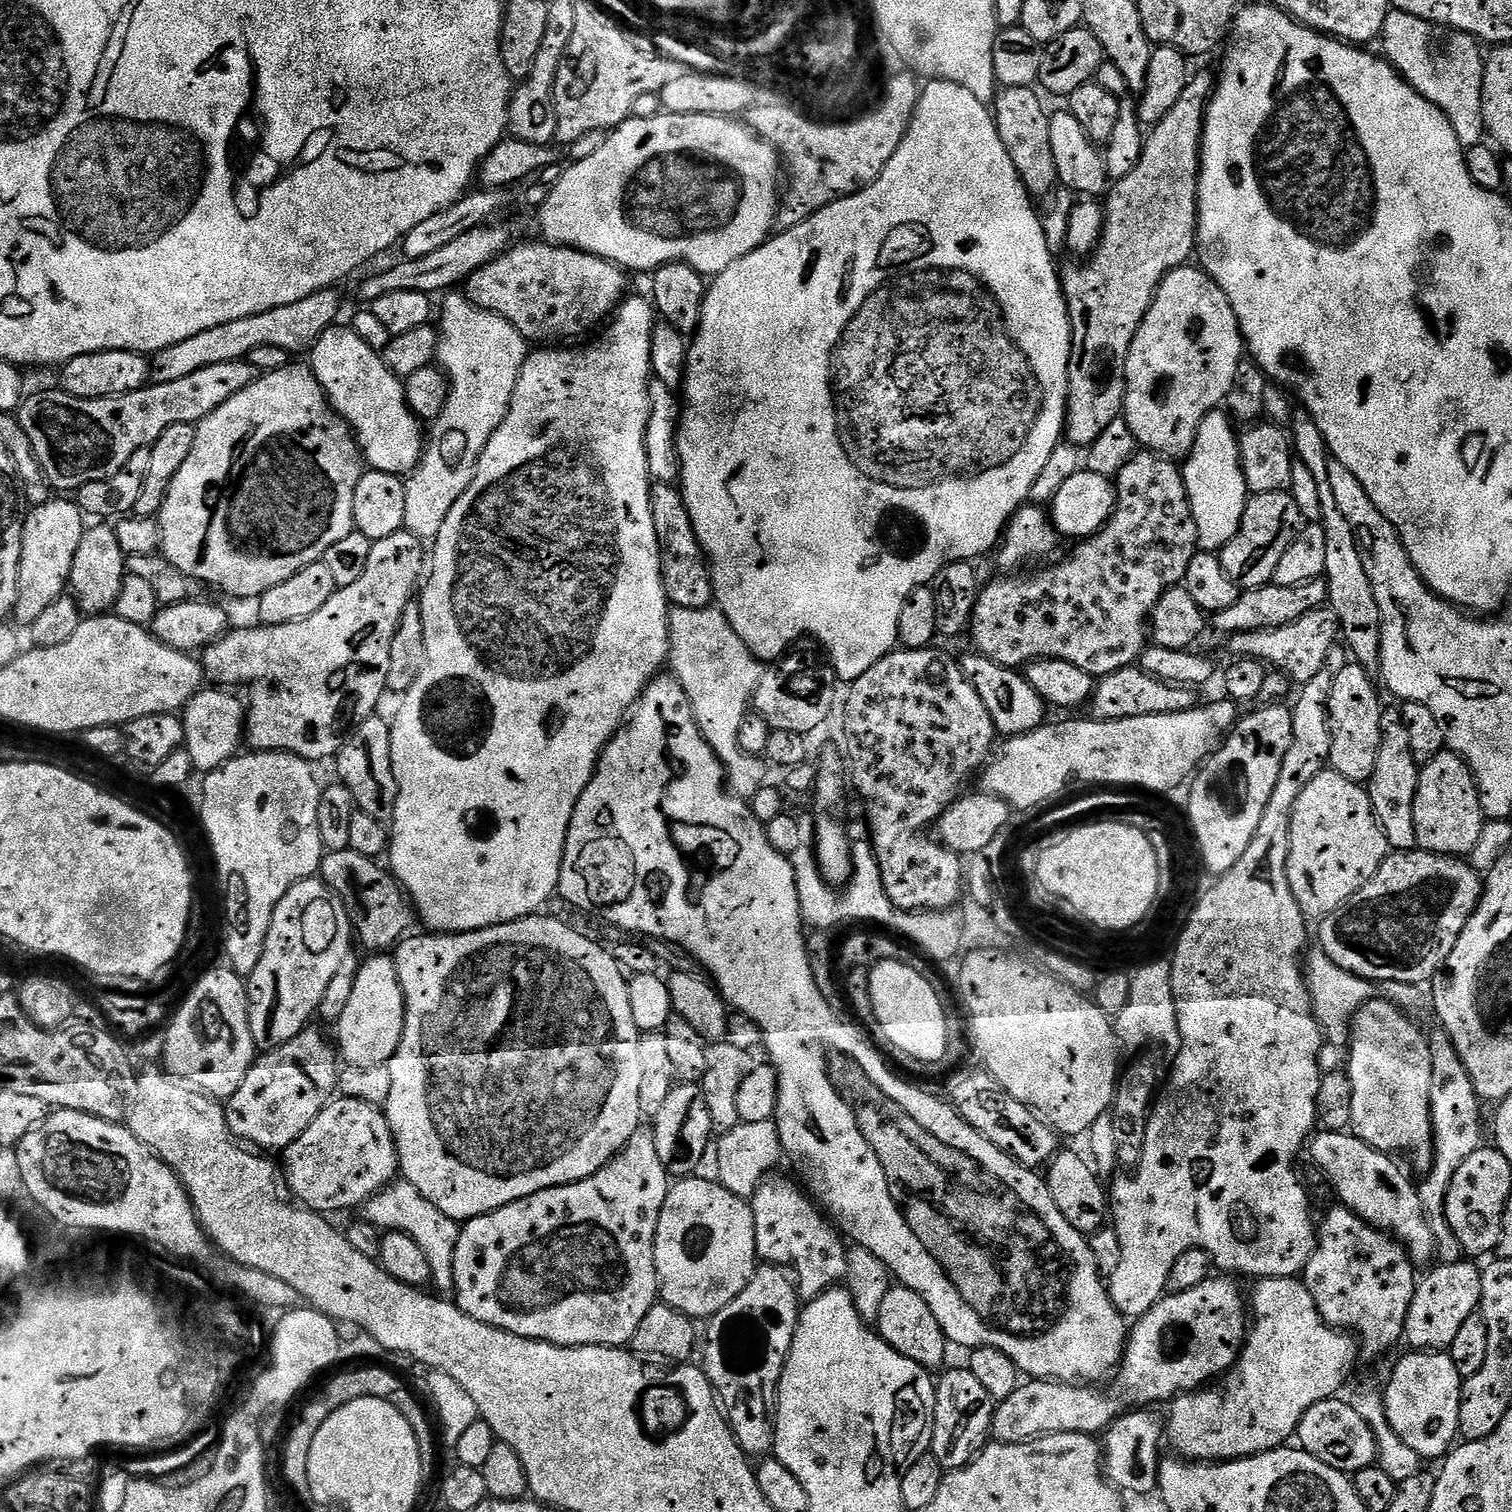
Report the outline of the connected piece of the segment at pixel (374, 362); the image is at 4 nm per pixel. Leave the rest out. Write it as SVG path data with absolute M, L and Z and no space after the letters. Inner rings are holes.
M333 326L326 329L322 338L318 338L318 342L312 347L310 353L312 372L318 378L322 390L327 394L332 409L352 429L367 467L374 472L385 472L401 478L407 477L416 469L421 456L424 455L426 435L424 436L423 430L420 429L423 428L421 421L417 420L416 415L410 410L404 393L404 380L394 375L386 366L383 355L370 350L370 346L366 346L366 342L362 342L362 338L358 338L358 334L352 331L351 327L340 327Z

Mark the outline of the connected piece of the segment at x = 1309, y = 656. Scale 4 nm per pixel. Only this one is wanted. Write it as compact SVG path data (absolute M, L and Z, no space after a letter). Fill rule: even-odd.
M1327 606L1310 610L1310 614L1302 614L1298 622L1290 622L1281 628L1264 628L1261 632L1238 632L1231 637L1228 648L1236 658L1262 660L1265 665L1279 670L1288 677L1289 681L1303 686L1315 678L1318 670L1326 666L1326 654L1337 647L1341 639L1338 614Z

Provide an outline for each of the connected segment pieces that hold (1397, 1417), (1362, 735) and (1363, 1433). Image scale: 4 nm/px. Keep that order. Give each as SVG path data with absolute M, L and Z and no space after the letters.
M1419 1350L1407 1354L1409 1356L1397 1362L1388 1380L1388 1388L1383 1389L1386 1418L1411 1450L1416 1451L1425 1461L1439 1461L1447 1457L1458 1440L1462 1378L1451 1355Z
M1345 662L1334 678L1334 690L1330 690L1330 768L1344 778L1350 778L1355 784L1371 780L1374 766L1378 766L1382 703L1372 684L1375 684L1373 677L1369 676L1362 665Z
M1335 1398L1318 1402L1314 1406L1310 1406L1310 1410L1306 1410L1298 1429L1298 1444L1303 1451L1326 1462L1326 1466L1345 1474L1351 1474L1363 1468L1371 1468L1377 1463L1375 1435L1371 1426L1362 1420L1357 1411Z

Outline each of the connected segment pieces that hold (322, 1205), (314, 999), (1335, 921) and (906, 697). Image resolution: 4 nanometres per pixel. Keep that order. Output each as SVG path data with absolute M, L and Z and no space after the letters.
M336 1098L329 1102L322 1114L318 1114L318 1118L314 1118L314 1122L306 1126L306 1130L297 1140L284 1149L282 1159L282 1180L287 1191L303 1207L321 1214L344 1212L347 1208L359 1209L380 1189L387 1188L397 1179L400 1167L400 1159L396 1156L396 1143L383 1111L377 1105L369 1104L367 1100L347 1098Z
M303 880L284 895L282 902L278 902L274 910L274 918L270 922L258 966L254 966L254 970L246 977L250 1034L257 1049L267 1050L282 1046L313 1023L314 1017L320 1011L322 994L326 994L326 986L330 986L330 981L334 979L340 963L346 959L346 954L353 951L352 940L354 944L352 921L348 918L348 912L323 880Z
M1419 850L1389 851L1378 874L1374 874L1374 878L1370 878L1370 882L1366 882L1366 886L1355 892L1341 908L1319 921L1319 951L1342 966L1342 970L1361 976L1364 980L1389 980L1419 986L1431 981L1443 969L1446 958L1454 950L1466 922L1470 922L1480 901L1482 876L1468 862L1464 858L1439 856Z
M936 646L926 648L904 648L903 650L893 650L888 655L883 656L873 668L866 670L862 678L851 681L848 692L848 701L844 704L844 736L848 739L848 760L850 765L850 784L856 787L856 792L860 796L868 799L868 828L872 831L870 843L876 852L876 861L882 874L882 884L886 894L896 909L902 912L942 912L952 910L957 907L961 894L966 888L966 864L961 853L951 852L945 844L937 842L931 835L927 836L924 831L931 829L939 820L940 815L951 807L955 800L959 800L964 788L972 780L972 775L979 773L987 765L994 749L998 744L998 733L996 726L990 716L990 710L986 710L985 703L978 696L978 690L968 680L966 674L960 669L957 657L947 656L944 652L939 652Z

